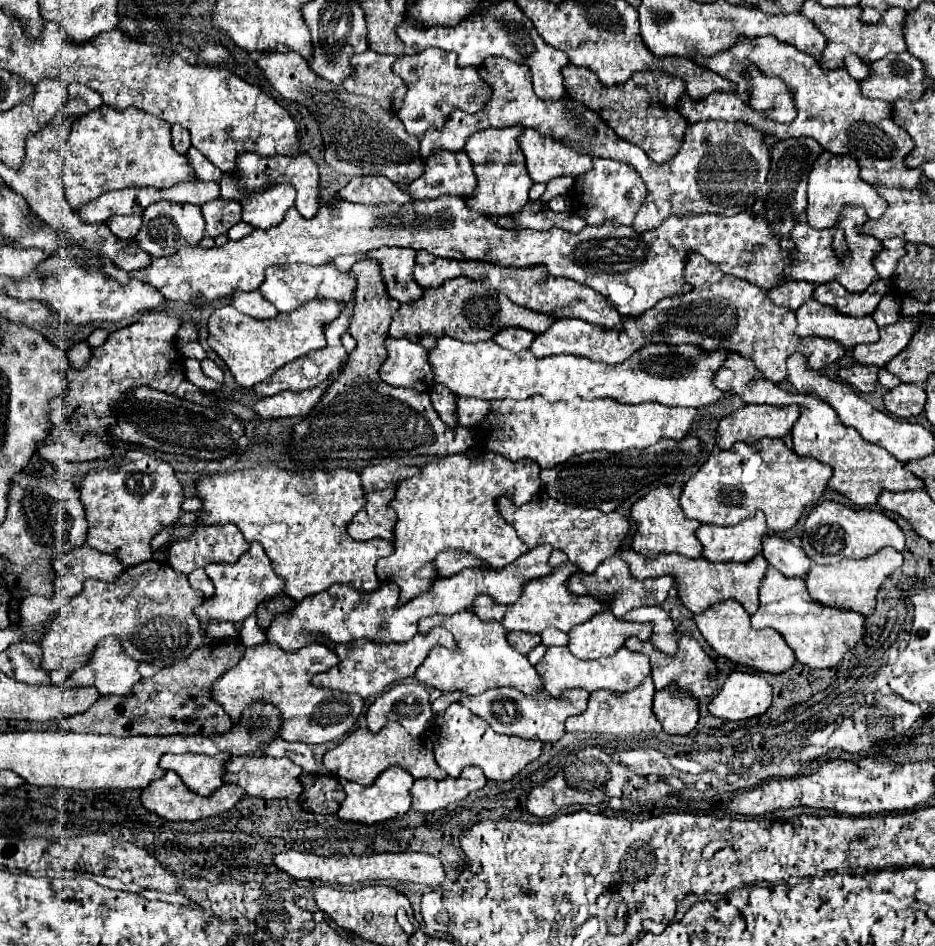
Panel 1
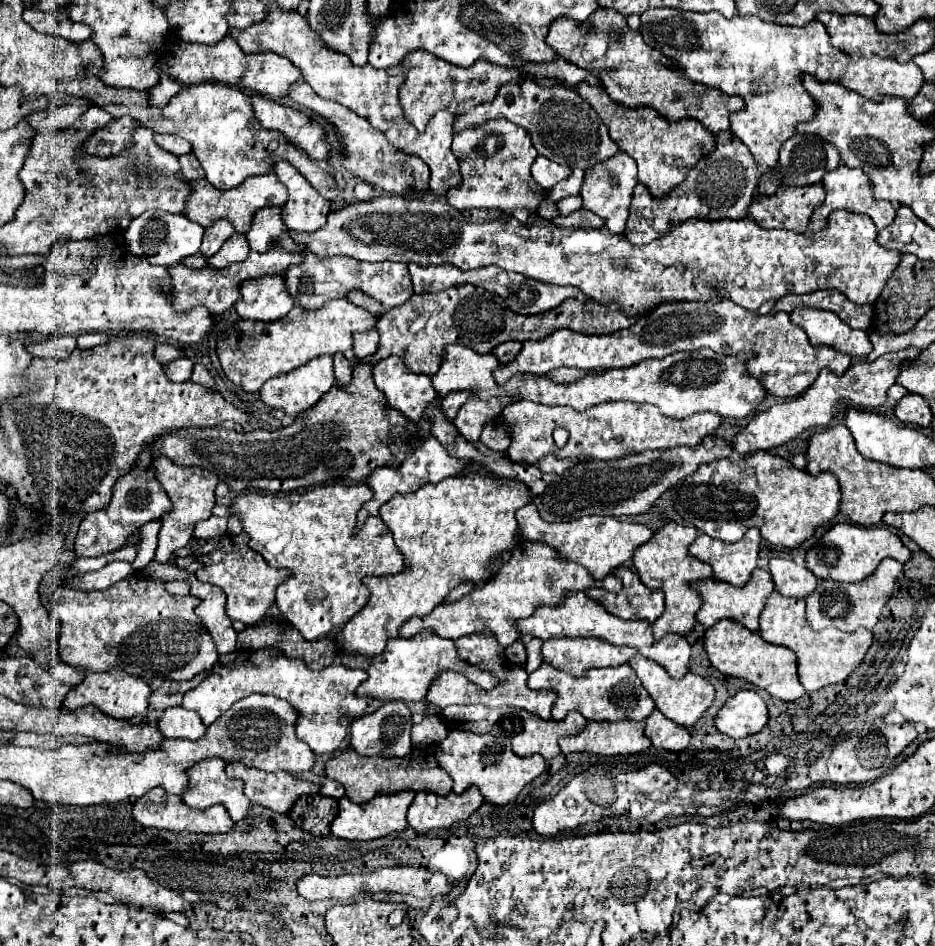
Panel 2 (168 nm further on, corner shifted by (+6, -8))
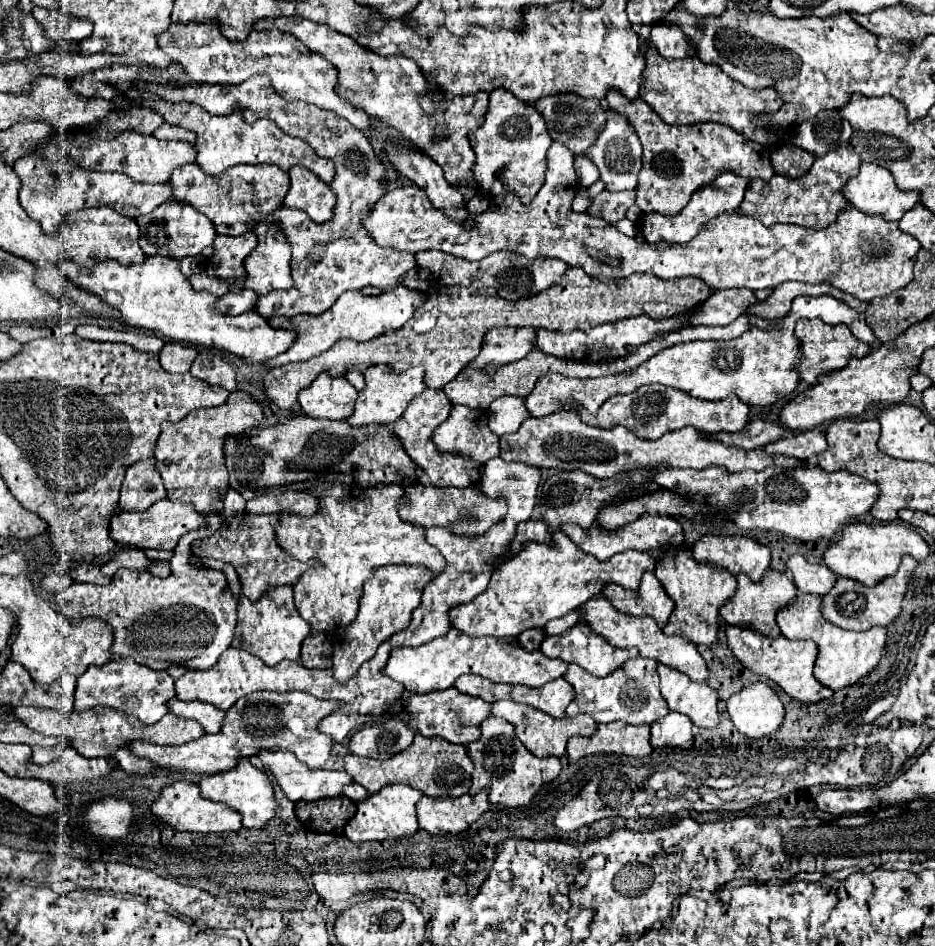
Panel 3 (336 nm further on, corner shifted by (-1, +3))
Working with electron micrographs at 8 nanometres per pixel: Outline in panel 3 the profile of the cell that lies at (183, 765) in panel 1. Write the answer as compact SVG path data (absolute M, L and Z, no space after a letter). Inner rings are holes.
M241 759L239 765L227 773L203 777L199 787L201 787L201 795L205 799L223 803L223 805L239 811L243 815L243 827L247 827L247 829L263 829L275 817L277 805L275 805L275 797L273 797L273 785L261 769L251 765L249 759Z

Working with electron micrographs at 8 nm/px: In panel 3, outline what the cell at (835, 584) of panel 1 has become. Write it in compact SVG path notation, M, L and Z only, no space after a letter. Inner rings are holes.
M905 555L899 565L899 571L875 587L863 587L863 583L859 583L859 581L837 577L835 587L823 597L825 619L829 619L837 627L849 629L849 631L867 631L869 627L875 627L875 625L887 627L901 613L901 603L903 603L903 597L905 597L905 591L909 587L915 567L917 567L917 561L909 555Z

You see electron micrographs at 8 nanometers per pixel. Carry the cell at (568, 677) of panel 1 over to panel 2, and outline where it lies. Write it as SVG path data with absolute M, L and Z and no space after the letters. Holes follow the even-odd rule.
M542 664L538 670L534 670L528 676L528 686L536 688L536 690L552 690L556 692L556 702L552 706L552 718L554 720L562 720L570 710L578 710L582 712L582 716L586 720L646 720L652 710L654 710L654 702L648 694L648 690L644 690L640 678L636 676L636 672L624 664L624 666L616 666L616 668L596 668L596 670L588 670L588 674L576 678L574 674L568 674L564 670L556 670L550 664Z

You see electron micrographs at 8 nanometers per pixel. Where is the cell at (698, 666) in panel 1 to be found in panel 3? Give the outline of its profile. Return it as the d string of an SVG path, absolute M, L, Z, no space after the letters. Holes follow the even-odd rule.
M659 663L661 695L671 711L687 715L693 725L713 729L719 725L717 691L707 683L693 683L687 675Z

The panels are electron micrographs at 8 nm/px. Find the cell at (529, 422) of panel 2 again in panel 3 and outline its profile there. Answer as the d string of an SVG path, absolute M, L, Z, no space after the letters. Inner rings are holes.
M645 385L639 387L637 391L629 395L615 395L609 397L597 415L591 415L589 411L581 411L583 423L591 427L601 427L601 429L611 429L615 425L623 425L641 439L659 439L659 435L665 435L669 431L677 431L685 425L699 427L705 433L741 433L747 429L751 421L751 407L743 403L739 397L727 397L723 401L707 401L707 399L695 399L687 395L685 391L675 391L673 387L663 387L663 385Z

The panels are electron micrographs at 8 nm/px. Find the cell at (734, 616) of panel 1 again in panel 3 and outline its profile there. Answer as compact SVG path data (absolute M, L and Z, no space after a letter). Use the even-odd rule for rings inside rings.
M727 625L727 641L733 655L743 663L743 667L775 681L789 697L803 703L819 703L833 697L833 691L821 685L813 675L813 665L817 657L817 645L813 641L789 641L785 637L771 639L758 631L733 625Z

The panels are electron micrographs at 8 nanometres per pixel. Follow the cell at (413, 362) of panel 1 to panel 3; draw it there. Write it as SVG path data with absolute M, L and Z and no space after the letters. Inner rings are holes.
M371 367L365 373L365 389L363 393L359 393L357 403L355 403L355 413L353 417L347 421L353 427L365 427L365 425L391 425L395 423L395 419L399 419L403 415L403 411L407 409L409 401L413 397L417 397L419 393L423 393L425 383L423 383L423 369L413 367L409 371L405 371L403 375L395 375L385 371L383 367Z

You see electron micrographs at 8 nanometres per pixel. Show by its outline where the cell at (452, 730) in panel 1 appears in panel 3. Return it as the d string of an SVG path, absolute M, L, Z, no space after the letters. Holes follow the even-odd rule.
M489 717L487 721L483 721L481 739L469 743L467 751L475 763L475 771L471 775L473 785L469 793L475 795L481 789L489 787L489 803L493 805L505 807L529 805L535 793L539 793L539 789L545 783L551 783L561 771L561 761L557 757L539 759L531 751L527 751L527 747L515 737L513 725L501 717Z

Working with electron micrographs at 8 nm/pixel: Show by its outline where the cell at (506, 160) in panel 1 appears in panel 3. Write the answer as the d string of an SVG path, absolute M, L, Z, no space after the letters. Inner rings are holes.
M495 89L491 93L489 111L485 123L471 133L471 147L477 155L473 165L475 181L489 195L515 193L521 197L521 203L531 203L537 191L543 187L545 167L547 167L547 149L551 147L551 135L547 131L543 115L527 105L507 89Z

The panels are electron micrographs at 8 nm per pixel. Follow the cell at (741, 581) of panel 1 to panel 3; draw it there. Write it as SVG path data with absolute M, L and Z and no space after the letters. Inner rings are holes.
M767 569L761 583L753 583L747 575L737 575L737 583L739 585L737 585L735 595L729 599L729 603L725 603L719 609L723 621L729 623L729 625L735 625L735 627L759 631L759 633L763 633L767 637L779 637L781 631L777 629L775 615L779 613L779 609L787 607L797 597L797 587L793 585L793 581L789 581L785 573Z

